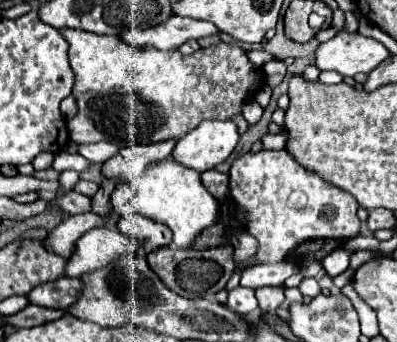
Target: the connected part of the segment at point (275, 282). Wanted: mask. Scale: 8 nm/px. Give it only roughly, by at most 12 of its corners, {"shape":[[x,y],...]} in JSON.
{"shape":[[293,262],[255,264],[243,270],[241,286],[281,286],[299,272]]}

